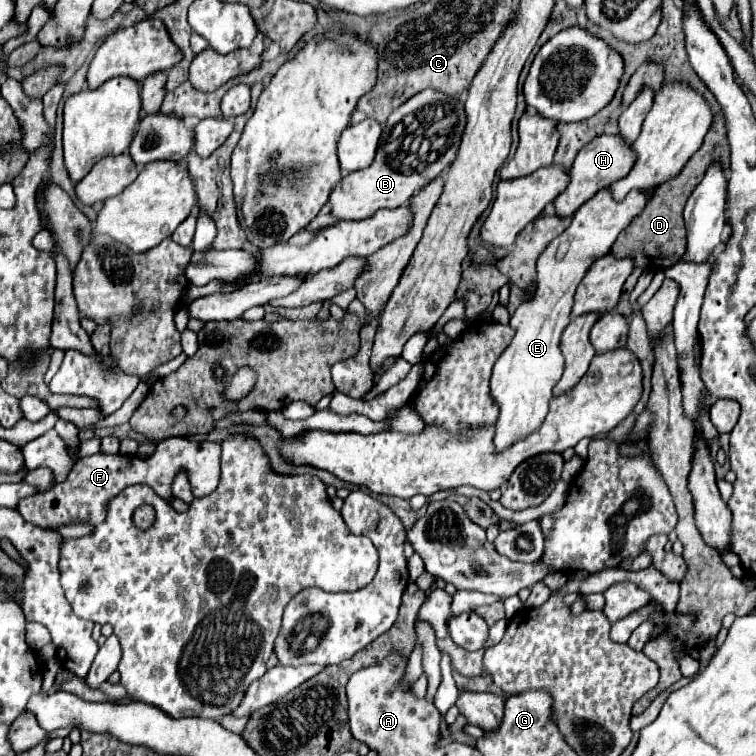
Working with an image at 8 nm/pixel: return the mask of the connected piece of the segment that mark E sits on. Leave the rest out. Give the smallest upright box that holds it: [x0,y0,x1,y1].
[490,187,648,451]

